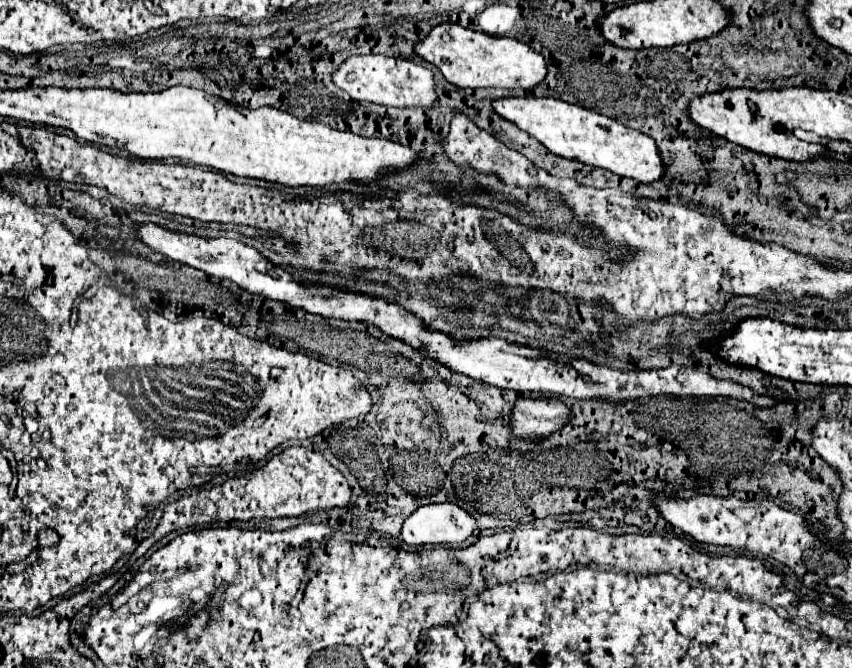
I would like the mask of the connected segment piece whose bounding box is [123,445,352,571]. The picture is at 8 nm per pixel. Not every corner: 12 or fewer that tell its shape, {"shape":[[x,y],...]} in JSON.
{"shape":[[298,445],[168,503],[154,535],[346,507],[344,475]]}

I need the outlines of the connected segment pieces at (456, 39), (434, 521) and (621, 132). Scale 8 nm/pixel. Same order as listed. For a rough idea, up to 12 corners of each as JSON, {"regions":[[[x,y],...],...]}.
{"regions":[[[436,25],[416,55],[464,89],[530,91],[542,53],[512,37]],[[454,503],[418,507],[406,545],[458,545],[476,521]],[[552,97],[496,99],[550,153],[654,183],[650,135]]]}

